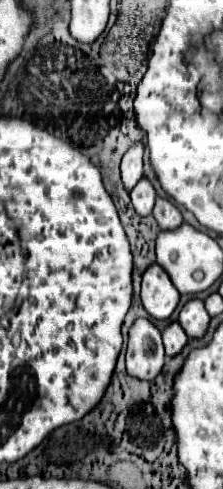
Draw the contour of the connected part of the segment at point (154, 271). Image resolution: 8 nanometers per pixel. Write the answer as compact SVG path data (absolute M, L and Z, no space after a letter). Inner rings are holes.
M153 264L145 270L141 282L141 302L149 316L155 320L167 320L177 308L179 298L181 294L177 288L173 288L173 282L159 264Z

